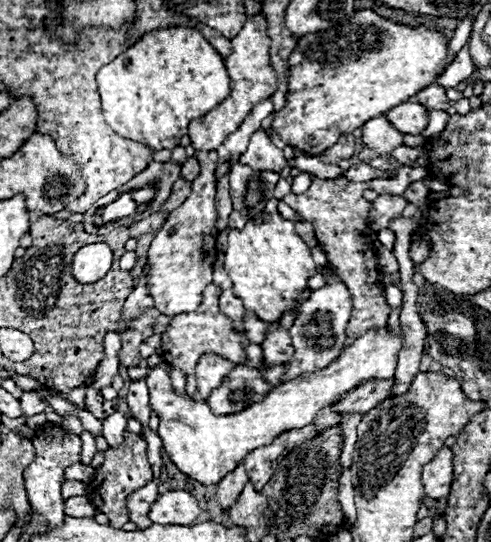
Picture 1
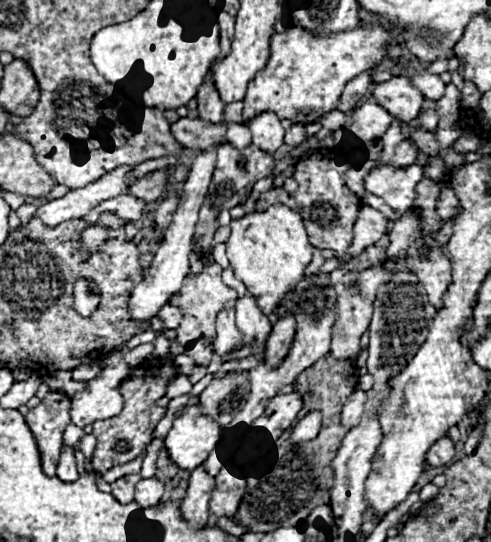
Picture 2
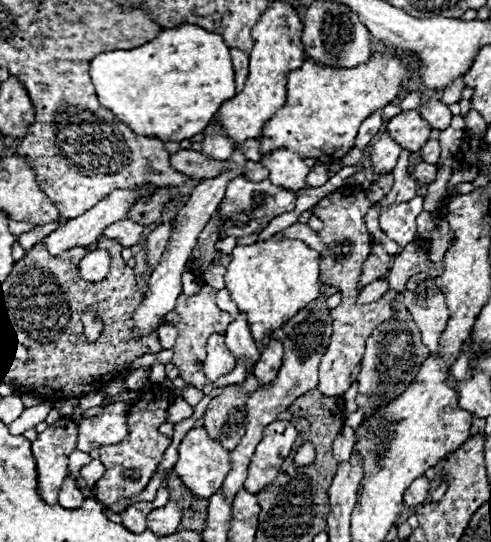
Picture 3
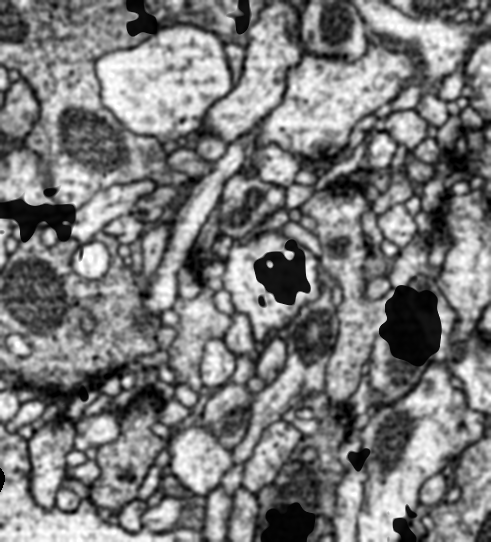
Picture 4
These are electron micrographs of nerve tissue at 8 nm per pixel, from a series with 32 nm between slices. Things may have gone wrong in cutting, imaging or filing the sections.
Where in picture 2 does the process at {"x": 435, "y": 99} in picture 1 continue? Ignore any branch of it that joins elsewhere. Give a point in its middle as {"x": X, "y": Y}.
{"x": 432, "y": 88}

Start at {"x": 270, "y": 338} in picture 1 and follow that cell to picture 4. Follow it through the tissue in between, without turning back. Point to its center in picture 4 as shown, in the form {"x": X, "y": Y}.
{"x": 272, "y": 362}

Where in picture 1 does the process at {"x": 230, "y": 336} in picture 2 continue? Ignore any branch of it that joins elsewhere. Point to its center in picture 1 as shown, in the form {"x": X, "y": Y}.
{"x": 211, "y": 367}

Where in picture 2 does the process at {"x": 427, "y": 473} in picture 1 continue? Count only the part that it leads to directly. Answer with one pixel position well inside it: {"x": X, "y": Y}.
{"x": 441, "y": 454}

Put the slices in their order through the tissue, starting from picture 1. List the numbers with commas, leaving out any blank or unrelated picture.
1, 4, 3, 2

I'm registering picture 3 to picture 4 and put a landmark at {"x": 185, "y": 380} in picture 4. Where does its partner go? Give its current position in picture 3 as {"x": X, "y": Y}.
{"x": 189, "y": 377}

